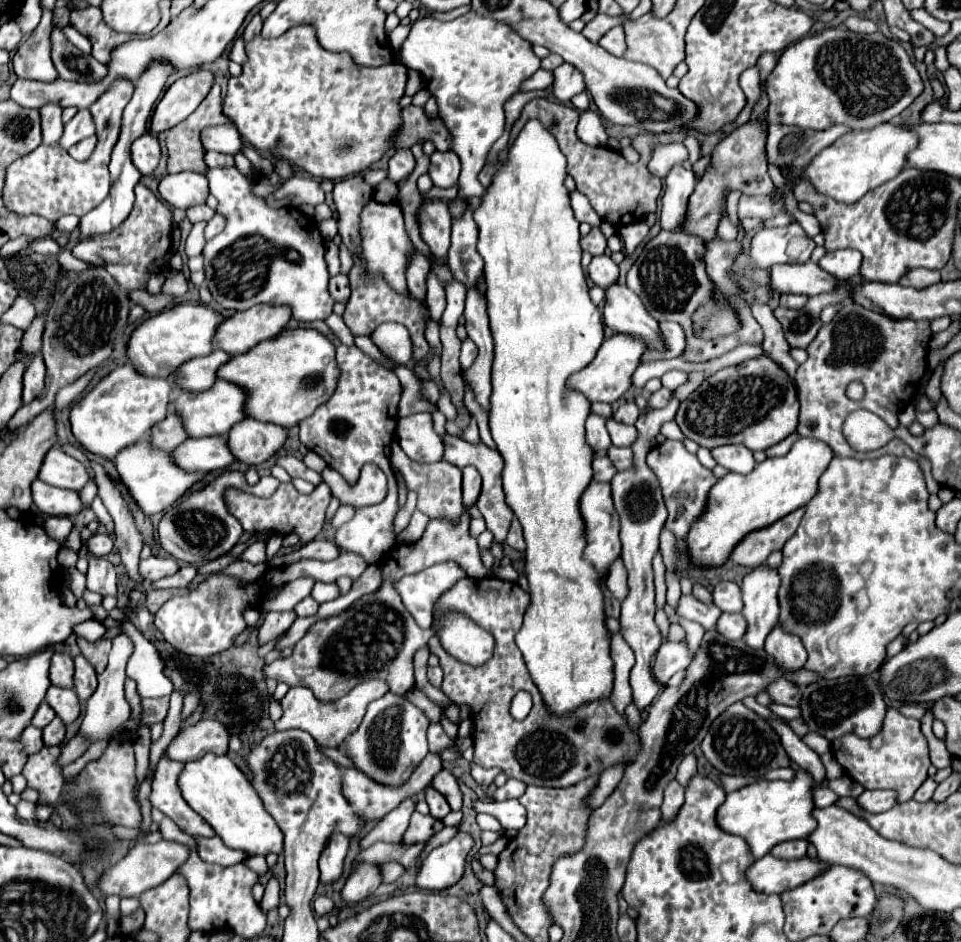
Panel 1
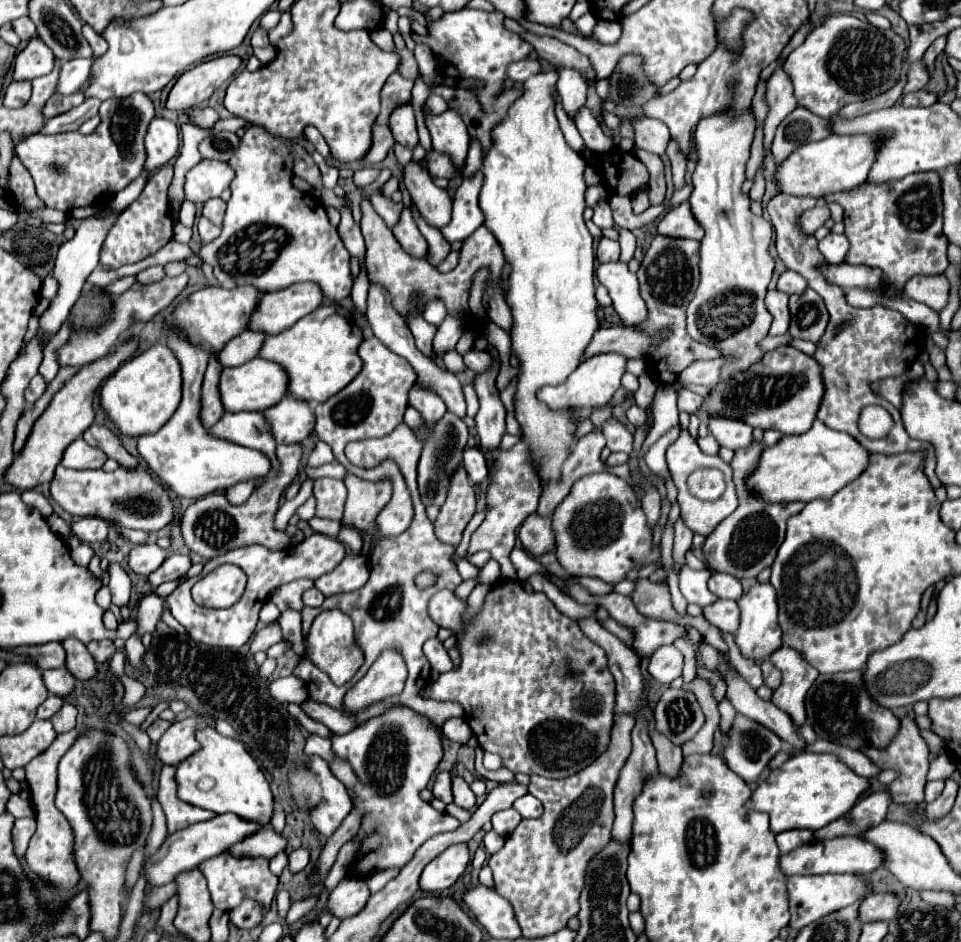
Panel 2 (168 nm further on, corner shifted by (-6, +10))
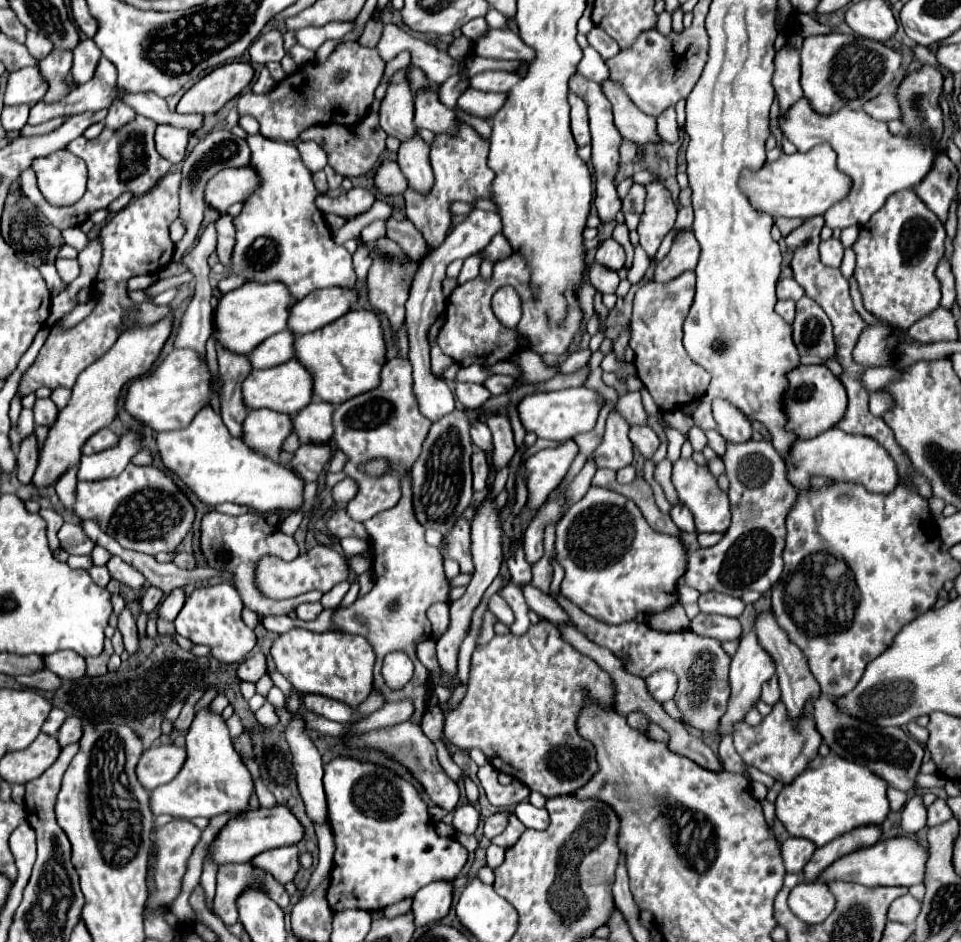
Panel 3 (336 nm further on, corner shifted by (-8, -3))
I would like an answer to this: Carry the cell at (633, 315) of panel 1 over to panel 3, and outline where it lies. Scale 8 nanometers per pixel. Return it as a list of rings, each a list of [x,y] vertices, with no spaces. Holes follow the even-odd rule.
[[[593,264],[593,266],[587,270],[587,276],[589,276],[591,284],[595,286],[595,290],[599,290],[599,292],[609,292],[609,294],[615,294],[615,290],[617,290],[617,284],[619,284],[619,276],[617,276],[617,272],[613,272],[613,270],[607,270],[605,266]]]

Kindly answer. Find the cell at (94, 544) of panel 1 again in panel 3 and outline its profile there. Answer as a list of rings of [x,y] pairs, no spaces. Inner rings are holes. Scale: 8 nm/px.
[[[63,524],[59,530],[61,548],[69,554],[91,554],[95,542],[83,532],[81,524]]]

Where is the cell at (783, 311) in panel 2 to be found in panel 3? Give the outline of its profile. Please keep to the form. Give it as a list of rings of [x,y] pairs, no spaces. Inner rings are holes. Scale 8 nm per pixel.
[[[779,300],[775,304],[775,312],[787,322],[787,324],[793,324],[793,318],[795,318],[795,302],[793,300]]]

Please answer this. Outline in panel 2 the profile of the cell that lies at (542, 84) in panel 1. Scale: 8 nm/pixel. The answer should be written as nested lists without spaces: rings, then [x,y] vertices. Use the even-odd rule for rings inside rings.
[[[521,59],[507,65],[507,77],[511,81],[525,81],[529,75],[535,75],[541,71],[541,65],[533,59]]]

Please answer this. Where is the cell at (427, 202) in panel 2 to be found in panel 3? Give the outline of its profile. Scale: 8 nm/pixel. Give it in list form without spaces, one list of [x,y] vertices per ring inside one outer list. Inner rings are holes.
[[[411,138],[401,144],[397,164],[407,178],[407,186],[421,196],[427,196],[433,188],[433,170],[429,164],[429,146],[419,138]]]

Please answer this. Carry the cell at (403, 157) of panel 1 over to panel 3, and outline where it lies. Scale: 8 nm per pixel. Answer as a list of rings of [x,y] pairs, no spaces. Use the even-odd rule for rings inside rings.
[[[401,70],[389,80],[387,94],[381,102],[379,118],[381,118],[381,128],[385,130],[387,136],[393,136],[401,142],[415,136],[417,128],[413,124],[413,94]]]

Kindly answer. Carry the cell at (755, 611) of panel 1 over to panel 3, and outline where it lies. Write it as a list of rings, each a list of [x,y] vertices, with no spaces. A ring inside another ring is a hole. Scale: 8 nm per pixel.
[[[751,628],[739,642],[739,648],[733,656],[733,662],[731,662],[731,672],[729,672],[729,680],[731,680],[731,700],[729,700],[729,708],[725,712],[725,716],[721,718],[721,724],[719,724],[719,732],[733,732],[733,722],[739,722],[745,718],[747,710],[759,700],[759,694],[761,694],[761,684],[767,682],[771,676],[775,674],[775,660],[771,658],[771,654],[761,646],[759,642],[759,636],[755,632],[755,628]]]

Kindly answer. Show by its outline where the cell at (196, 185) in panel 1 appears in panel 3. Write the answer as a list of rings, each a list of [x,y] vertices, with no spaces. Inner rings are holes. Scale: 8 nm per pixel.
[[[251,166],[221,170],[205,186],[205,204],[223,214],[231,204],[249,198],[257,182],[257,174]]]

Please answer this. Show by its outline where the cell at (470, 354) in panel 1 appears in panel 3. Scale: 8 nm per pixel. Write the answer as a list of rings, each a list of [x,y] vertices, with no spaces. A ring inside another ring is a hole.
[[[495,374],[495,376],[489,376],[483,386],[493,394],[493,396],[499,396],[503,392],[507,392],[511,386],[513,386],[515,378],[513,376],[503,376],[503,374]]]

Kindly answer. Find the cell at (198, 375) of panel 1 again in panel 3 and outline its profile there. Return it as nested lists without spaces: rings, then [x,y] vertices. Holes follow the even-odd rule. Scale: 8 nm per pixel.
[[[289,330],[269,336],[251,354],[247,354],[251,368],[263,370],[263,368],[273,368],[273,366],[279,366],[291,360],[293,358],[293,340],[295,336]]]

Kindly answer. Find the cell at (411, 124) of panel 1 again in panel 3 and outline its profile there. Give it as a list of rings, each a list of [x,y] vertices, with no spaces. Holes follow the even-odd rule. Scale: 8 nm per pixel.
[[[371,112],[361,120],[361,124],[355,128],[355,132],[343,128],[343,126],[311,126],[309,130],[301,132],[301,140],[313,140],[327,152],[327,164],[341,176],[353,178],[353,176],[365,176],[367,172],[373,172],[379,166],[379,158],[385,150],[385,134],[379,126],[377,112]]]

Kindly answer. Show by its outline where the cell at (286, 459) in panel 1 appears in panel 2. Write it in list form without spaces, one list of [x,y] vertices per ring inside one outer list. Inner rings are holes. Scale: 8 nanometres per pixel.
[[[331,461],[331,463],[321,465],[321,467],[317,467],[317,469],[305,467],[305,471],[307,471],[307,475],[313,477],[313,479],[317,479],[317,477],[331,477],[331,479],[341,479],[341,481],[343,481],[345,475],[347,475],[347,469],[345,469],[339,461]]]

